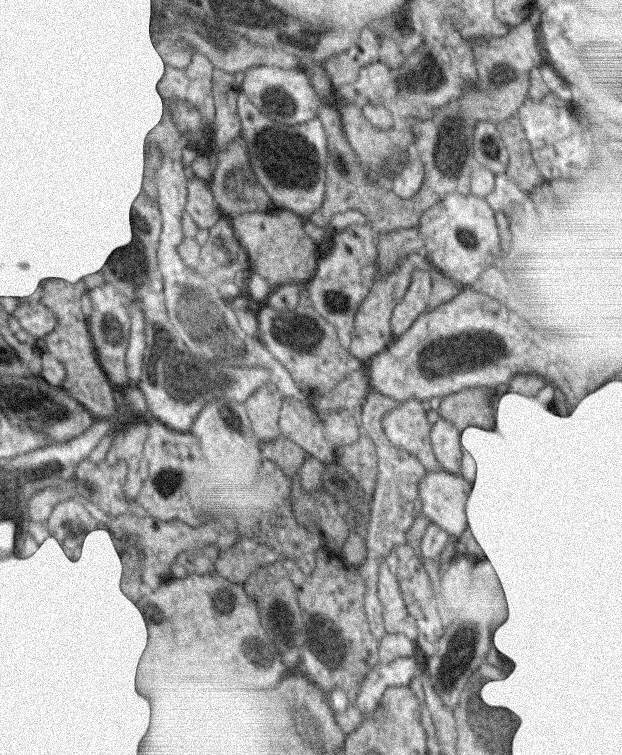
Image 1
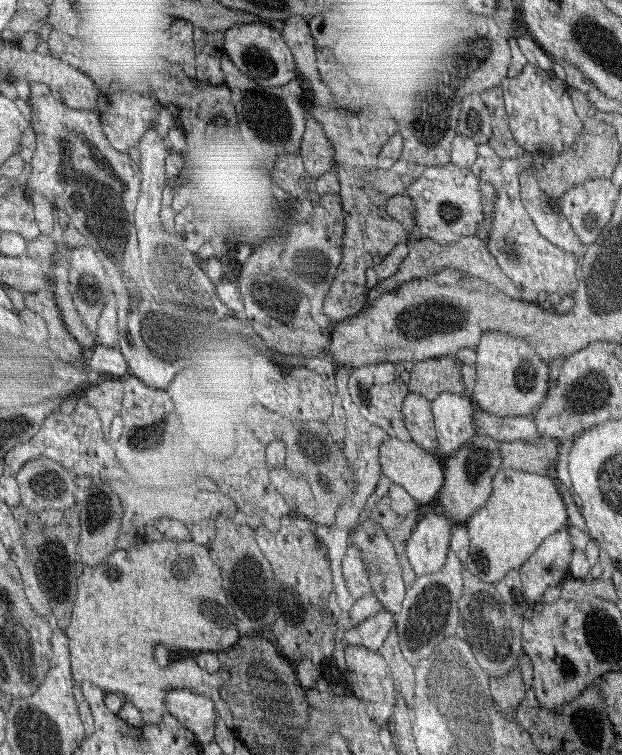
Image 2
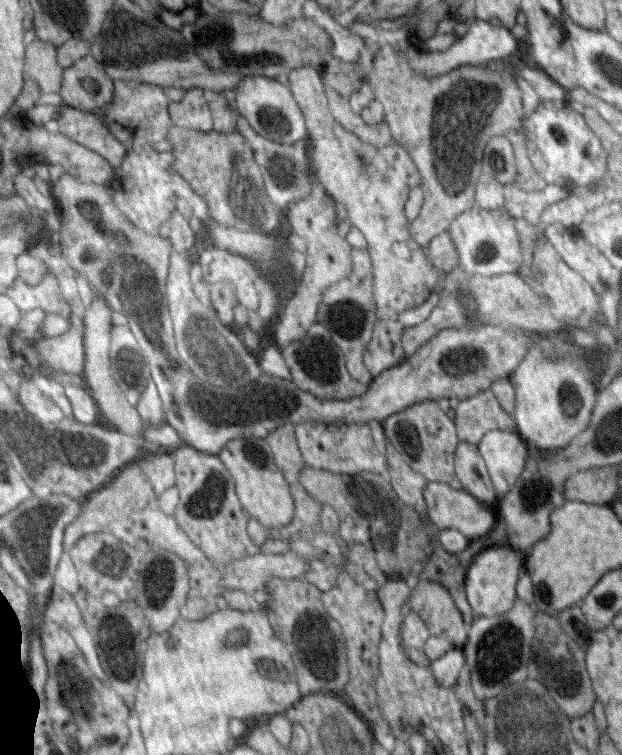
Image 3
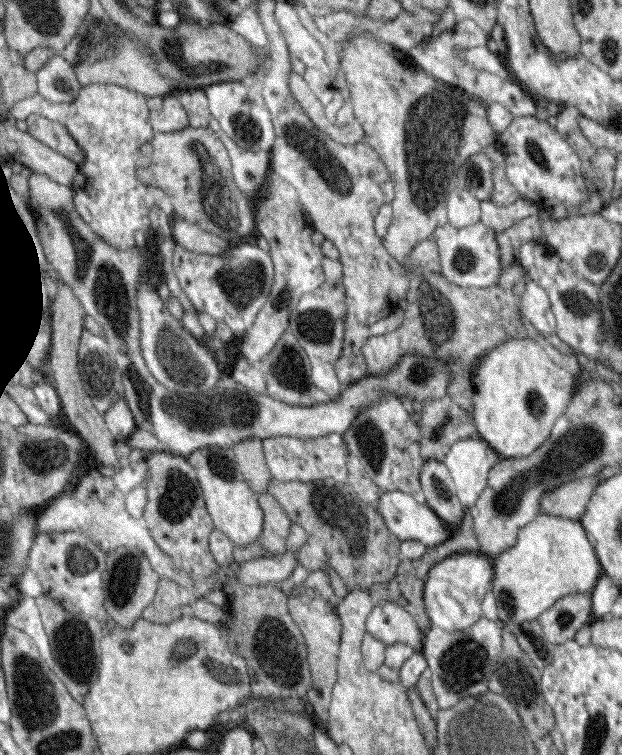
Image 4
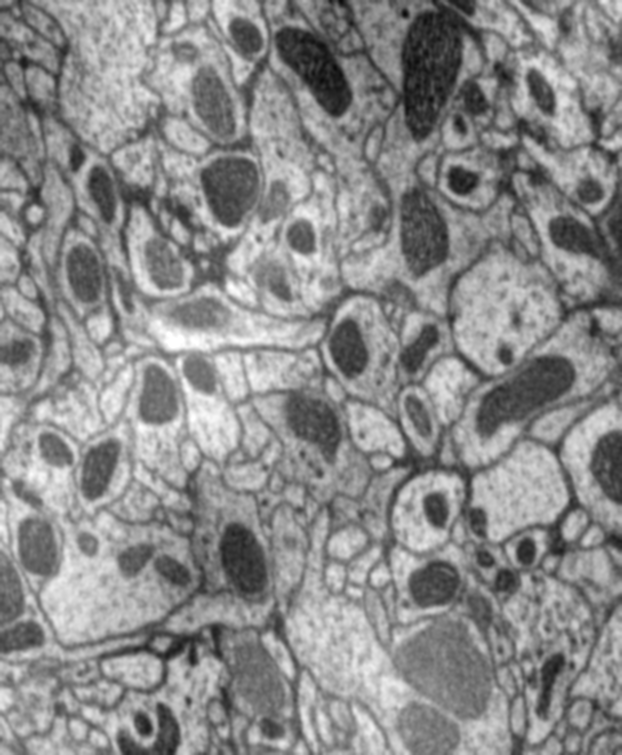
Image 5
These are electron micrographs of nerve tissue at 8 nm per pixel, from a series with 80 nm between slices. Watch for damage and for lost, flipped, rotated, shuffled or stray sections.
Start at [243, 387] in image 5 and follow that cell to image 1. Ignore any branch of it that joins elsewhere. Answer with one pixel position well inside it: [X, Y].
[263, 408]

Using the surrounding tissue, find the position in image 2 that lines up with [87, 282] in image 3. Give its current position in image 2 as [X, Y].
[59, 205]

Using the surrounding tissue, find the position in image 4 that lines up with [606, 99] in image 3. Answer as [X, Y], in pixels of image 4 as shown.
[578, 114]

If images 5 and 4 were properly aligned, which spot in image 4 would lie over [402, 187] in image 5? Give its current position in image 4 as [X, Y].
[414, 270]

